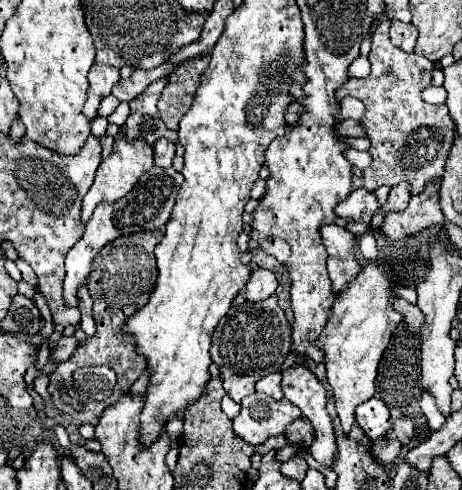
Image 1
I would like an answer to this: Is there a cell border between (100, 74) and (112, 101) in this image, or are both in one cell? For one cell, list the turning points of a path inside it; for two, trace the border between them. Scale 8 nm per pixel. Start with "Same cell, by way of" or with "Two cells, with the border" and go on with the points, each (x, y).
Two cells, with the border (98, 117), (98, 108), (100, 107), (102, 100), (112, 93)

